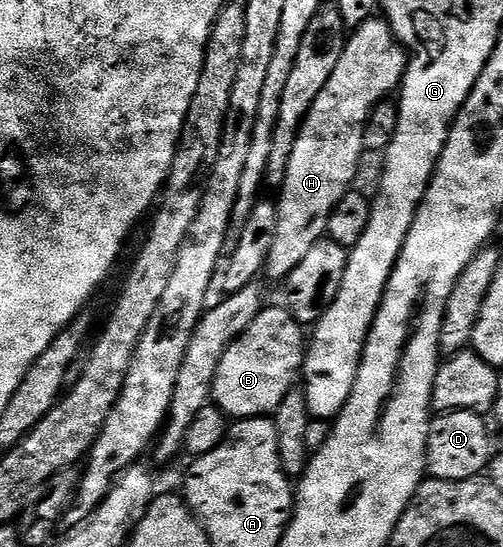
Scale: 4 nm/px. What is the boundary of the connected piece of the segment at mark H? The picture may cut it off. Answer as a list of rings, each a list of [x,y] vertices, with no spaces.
[[[380,17],[370,18],[348,35],[343,56],[339,56],[339,65],[335,72],[331,72],[331,80],[327,80],[323,92],[315,96],[315,104],[311,104],[309,115],[301,125],[301,131],[295,140],[295,152],[291,152],[291,164],[287,164],[285,179],[279,187],[281,198],[276,199],[279,224],[275,227],[275,240],[271,243],[271,252],[267,255],[267,264],[263,271],[266,279],[269,277],[271,281],[280,283],[302,262],[303,256],[307,256],[311,244],[326,237],[325,229],[331,220],[331,212],[335,204],[339,204],[339,200],[343,200],[345,193],[351,189],[359,156],[366,149],[363,132],[369,113],[373,111],[373,107],[386,101],[392,90],[394,93],[400,87],[406,65],[405,47],[393,35],[388,22]]]

